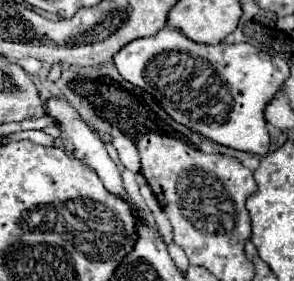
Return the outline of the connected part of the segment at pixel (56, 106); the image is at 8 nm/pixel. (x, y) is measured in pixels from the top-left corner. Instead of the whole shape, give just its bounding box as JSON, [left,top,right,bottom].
[46,99,130,201]

